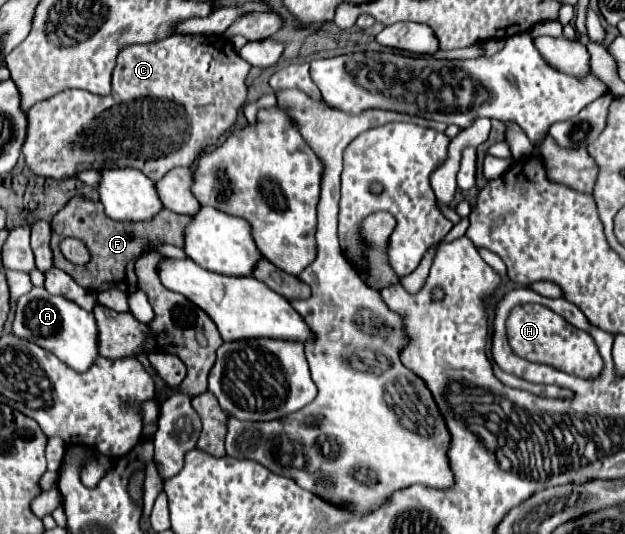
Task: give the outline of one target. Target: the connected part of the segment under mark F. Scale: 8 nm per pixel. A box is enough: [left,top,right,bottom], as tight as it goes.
[51,196,191,294]

